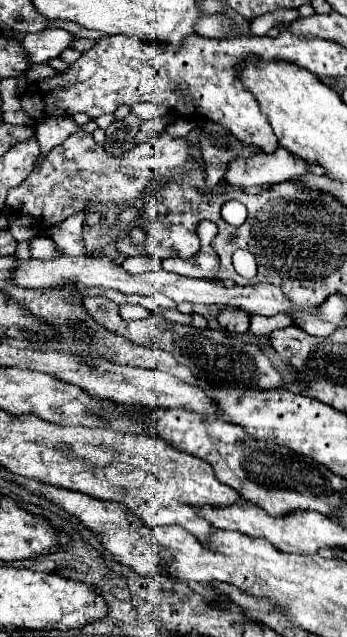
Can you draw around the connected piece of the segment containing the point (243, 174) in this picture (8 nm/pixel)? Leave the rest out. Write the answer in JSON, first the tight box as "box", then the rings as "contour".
{"box":[225,146,307,186],"contour":[[[277,146],[273,154],[253,154],[253,158],[241,158],[229,166],[225,182],[231,186],[259,186],[259,184],[279,184],[285,180],[301,178],[307,170],[307,162],[293,156],[283,146]]]}

